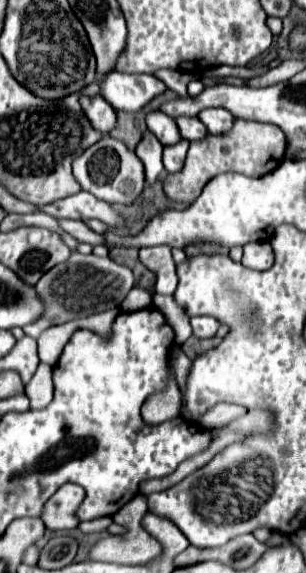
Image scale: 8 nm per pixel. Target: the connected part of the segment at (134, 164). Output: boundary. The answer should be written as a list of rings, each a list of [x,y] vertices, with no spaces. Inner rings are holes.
[[[102,136],[94,146],[90,146],[82,156],[78,156],[72,164],[74,176],[80,182],[82,190],[94,194],[98,200],[104,202],[118,202],[118,204],[132,204],[142,188],[144,188],[144,168],[138,156],[124,146],[124,142]]]

